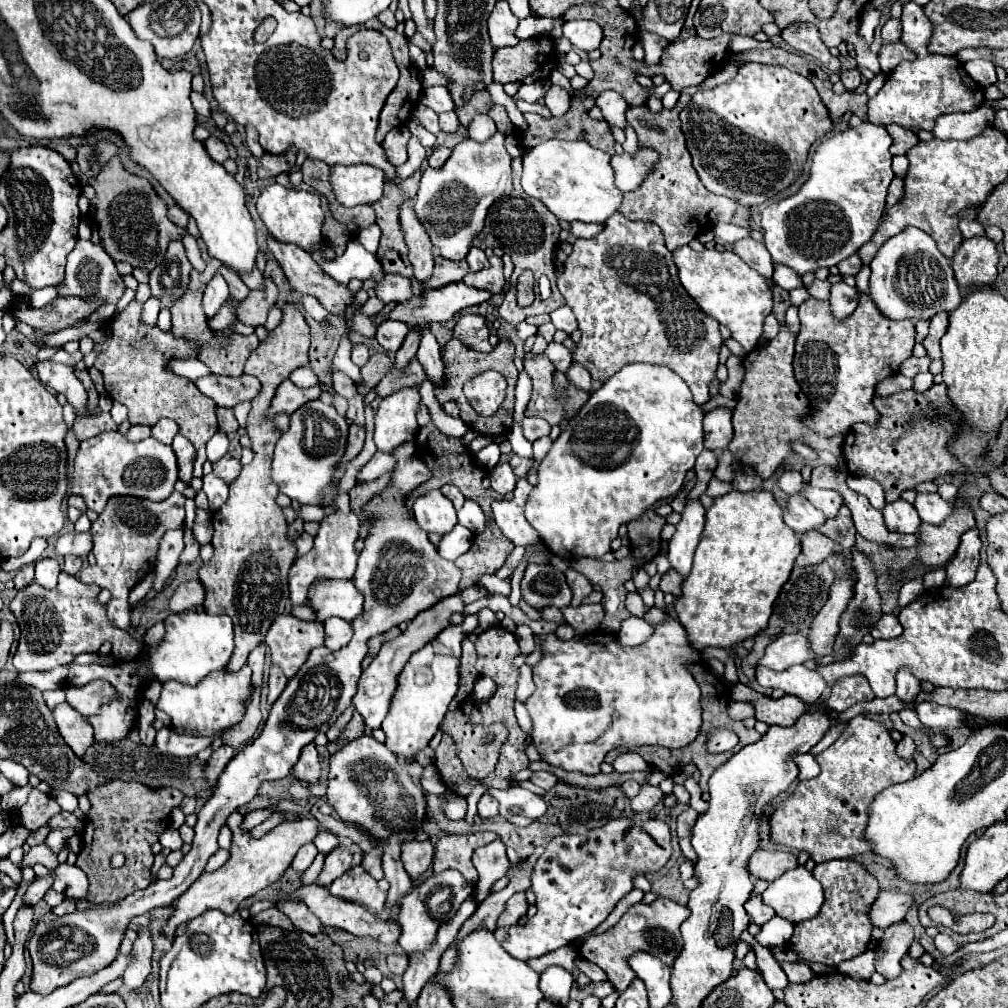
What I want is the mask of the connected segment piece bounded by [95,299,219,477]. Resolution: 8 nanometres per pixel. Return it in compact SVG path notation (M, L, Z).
M131 301L121 313L113 315L105 325L105 337L101 343L95 343L95 367L103 373L105 389L111 399L123 403L129 409L127 421L131 425L155 425L161 417L171 417L179 423L179 433L183 433L197 451L195 459L195 477L203 475L205 457L205 443L217 433L217 403L203 395L197 385L187 379L179 377L171 371L171 361L197 357L201 347L189 341L189 337L173 337L173 331L161 331L159 325L147 325L141 321L143 305L139 301Z

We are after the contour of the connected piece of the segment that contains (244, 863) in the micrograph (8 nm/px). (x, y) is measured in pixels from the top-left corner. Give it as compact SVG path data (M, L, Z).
M239 811L231 813L227 819L227 825L233 831L233 843L231 843L231 857L229 861L213 871L213 873L203 873L189 889L187 893L183 893L177 901L175 901L175 913L173 917L167 921L165 925L165 937L173 939L177 927L185 921L191 921L193 917L211 911L211 909L221 909L223 913L233 913L237 909L237 905L255 895L257 891L273 885L275 881L281 879L281 875L287 871L287 867L291 865L295 853L299 851L301 845L313 843L313 839L317 837L319 831L325 831L321 827L321 823L317 819L297 819L297 821L287 821L277 825L275 829L271 829L265 837L261 839L251 839L251 835L239 829L239 825L243 823L243 817Z

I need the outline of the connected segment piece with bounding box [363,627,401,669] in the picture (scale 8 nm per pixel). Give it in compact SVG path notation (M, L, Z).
M393 627L391 631L387 631L387 633L381 633L381 635L373 637L373 639L369 641L369 653L367 653L367 657L363 659L363 669L367 669L367 667L369 667L369 663L373 661L373 657L379 653L381 645L383 645L385 641L391 641L391 639L395 639L399 633L401 633L401 629L399 629L399 627Z

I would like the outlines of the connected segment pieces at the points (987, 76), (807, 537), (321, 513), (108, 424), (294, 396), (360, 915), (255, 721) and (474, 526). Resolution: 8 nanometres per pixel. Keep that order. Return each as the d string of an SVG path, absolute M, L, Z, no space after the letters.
M973 59L973 61L967 61L963 67L965 67L965 71L971 75L971 79L977 81L981 87L993 85L993 83L997 81L995 65L989 63L987 59Z
M809 531L801 535L801 555L797 557L795 563L801 567L817 565L837 553L839 553L839 547L835 541L829 541L829 537L825 537L819 531Z
M303 505L297 513L303 521L323 521L327 511L323 507L311 507L311 505Z
M99 413L95 417L77 419L75 425L73 425L77 439L89 439L89 437L99 435L103 431L115 431L115 429L117 429L117 423L111 419L109 413Z
M285 379L279 385L279 389L277 389L277 393L275 393L273 401L271 401L269 415L275 415L279 411L285 411L285 413L291 415L295 409L299 409L307 401L317 399L319 395L321 395L321 385L315 385L315 387L309 387L309 389L301 389L297 385L293 385L293 381Z
M313 883L313 885L307 885L307 887L301 887L301 889L295 889L293 893L279 893L279 895L277 895L277 903L279 903L279 901L289 901L289 899L299 899L299 901L303 901L303 903L311 909L311 913L315 913L315 915L321 919L321 923L327 925L327 927L335 927L335 929L347 931L347 933L357 935L357 937L369 935L369 937L379 939L379 941L385 943L385 945L387 945L387 943L395 943L395 941L399 939L401 929L399 929L397 923L393 923L393 921L381 921L377 915L369 913L365 907L361 907L361 905L357 905L357 903L349 903L349 901L345 901L345 899L337 899L337 897L333 897L333 895L329 893L329 889L319 887L319 885L315 885L315 883Z
M255 695L255 701L245 711L243 721L239 725L235 725L233 731L229 731L229 735L225 737L225 739L229 739L227 745L233 747L233 749L241 749L243 745L247 745L255 737L259 723L261 723L261 711L259 711L259 705L257 705L257 695Z
M467 501L459 511L457 511L459 523L465 525L467 529L471 529L473 533L481 533L485 527L485 515L481 511L481 507L475 501Z

